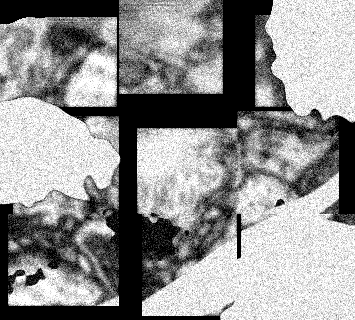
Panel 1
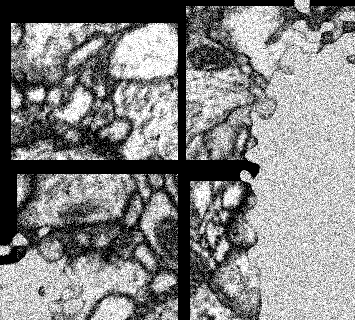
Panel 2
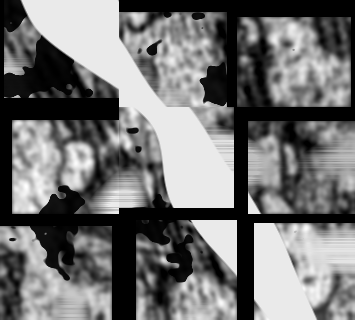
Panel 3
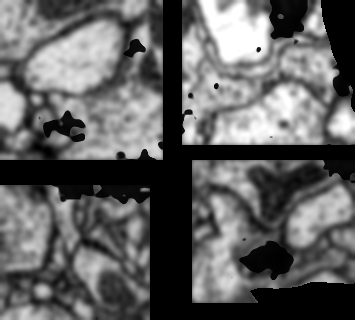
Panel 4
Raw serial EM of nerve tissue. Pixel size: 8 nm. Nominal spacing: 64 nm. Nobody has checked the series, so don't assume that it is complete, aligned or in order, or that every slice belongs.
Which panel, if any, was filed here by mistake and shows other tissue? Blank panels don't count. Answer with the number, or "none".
3

